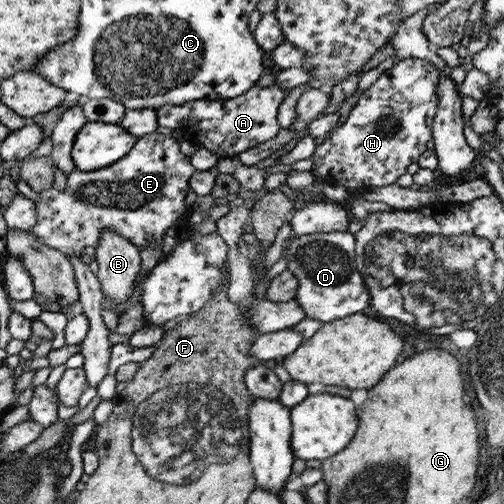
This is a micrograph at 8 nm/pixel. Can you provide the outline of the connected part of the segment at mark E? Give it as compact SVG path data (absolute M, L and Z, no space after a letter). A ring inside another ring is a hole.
M155 131L139 138L130 154L124 156L111 166L98 171L82 171L78 167L67 176L64 190L54 187L40 192L38 202L35 203L36 223L29 230L34 238L46 246L60 250L67 257L82 256L88 246L97 248L100 244L102 228L110 228L130 240L139 248L158 246L162 248L162 236L168 228L176 227L178 222L186 218L189 206L185 206L186 190L190 188L190 180L198 170L192 165L190 157L180 152L180 146L172 135Z

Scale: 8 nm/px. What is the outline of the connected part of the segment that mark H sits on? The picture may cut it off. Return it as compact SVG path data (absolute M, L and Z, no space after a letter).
M407 58L385 70L360 96L346 122L328 133L328 138L316 146L316 151L311 156L314 162L311 173L319 180L345 186L351 191L396 183L397 178L407 172L406 168L410 164L418 162L420 155L427 150L426 144L433 138L438 82L438 70L428 59Z

